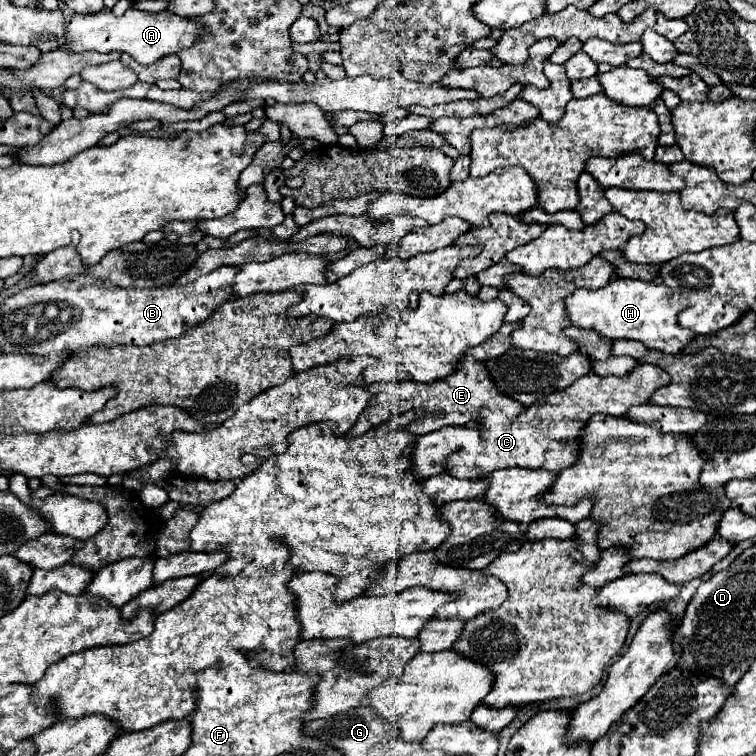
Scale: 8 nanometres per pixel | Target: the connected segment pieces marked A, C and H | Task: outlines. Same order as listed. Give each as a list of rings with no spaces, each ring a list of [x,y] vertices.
[[[130,7],[120,17],[116,17],[112,11],[100,11],[96,15],[74,15],[66,25],[66,45],[70,51],[122,51],[132,55],[140,63],[152,63],[164,55],[188,49],[198,39],[200,27],[194,17],[176,17],[176,13],[168,11],[148,13],[134,7]]]
[[[640,363],[626,377],[600,377],[596,373],[584,375],[564,391],[538,399],[512,419],[504,415],[498,417],[498,413],[482,409],[482,423],[478,425],[482,437],[476,443],[452,453],[446,461],[446,473],[458,479],[480,479],[492,471],[508,467],[546,469],[558,473],[578,461],[582,429],[594,413],[626,415],[632,405],[646,405],[652,393],[664,385],[670,385],[670,381],[672,377],[660,367]]]
[[[612,279],[606,287],[598,291],[576,289],[576,293],[566,297],[566,311],[572,319],[572,325],[596,329],[600,335],[616,339],[634,339],[644,343],[648,349],[658,349],[664,353],[682,353],[692,339],[694,331],[678,325],[678,313],[682,311],[680,291],[666,285],[656,285],[638,279]]]

